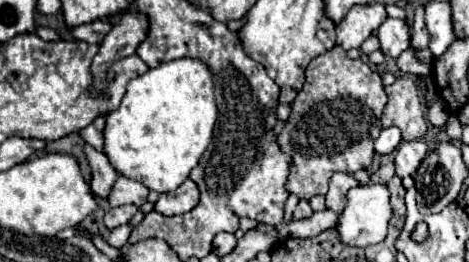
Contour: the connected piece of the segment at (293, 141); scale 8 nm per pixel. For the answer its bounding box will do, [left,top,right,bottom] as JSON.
[277,45,387,201]

